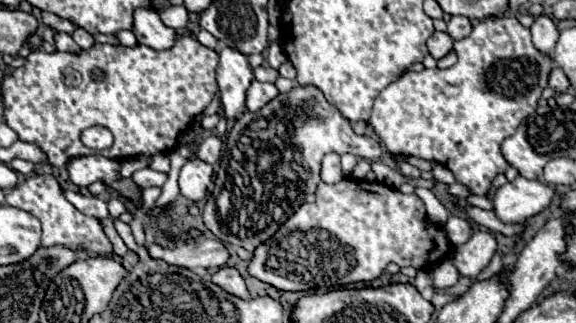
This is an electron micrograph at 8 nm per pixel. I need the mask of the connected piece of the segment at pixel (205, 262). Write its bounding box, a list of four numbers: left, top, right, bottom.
[148,239,230,269]

